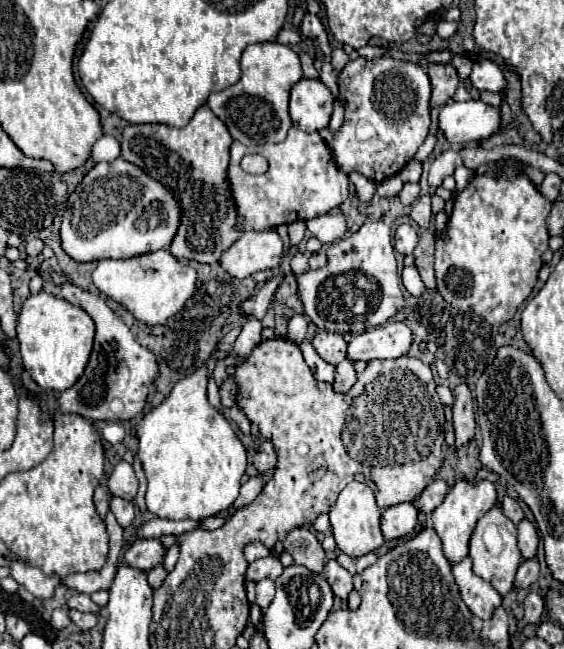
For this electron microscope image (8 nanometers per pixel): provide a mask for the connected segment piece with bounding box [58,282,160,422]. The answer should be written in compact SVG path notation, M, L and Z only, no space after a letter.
M72 282L64 284L60 294L70 304L86 310L96 322L94 350L90 354L88 366L84 374L78 378L78 382L58 396L60 410L70 414L80 414L88 420L106 420L106 422L126 422L134 418L144 410L148 392L160 374L156 354L144 348L142 344L138 344L130 328L120 318L114 316L114 312L108 308L108 304L100 296Z

